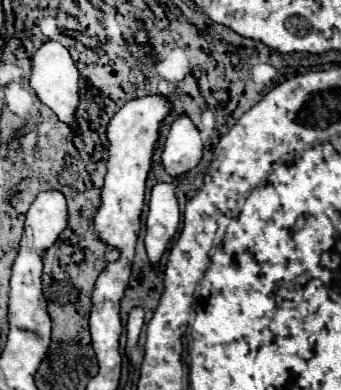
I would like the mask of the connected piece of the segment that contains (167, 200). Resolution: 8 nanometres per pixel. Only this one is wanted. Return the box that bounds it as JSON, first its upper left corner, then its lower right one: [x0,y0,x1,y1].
[146,183,180,261]

